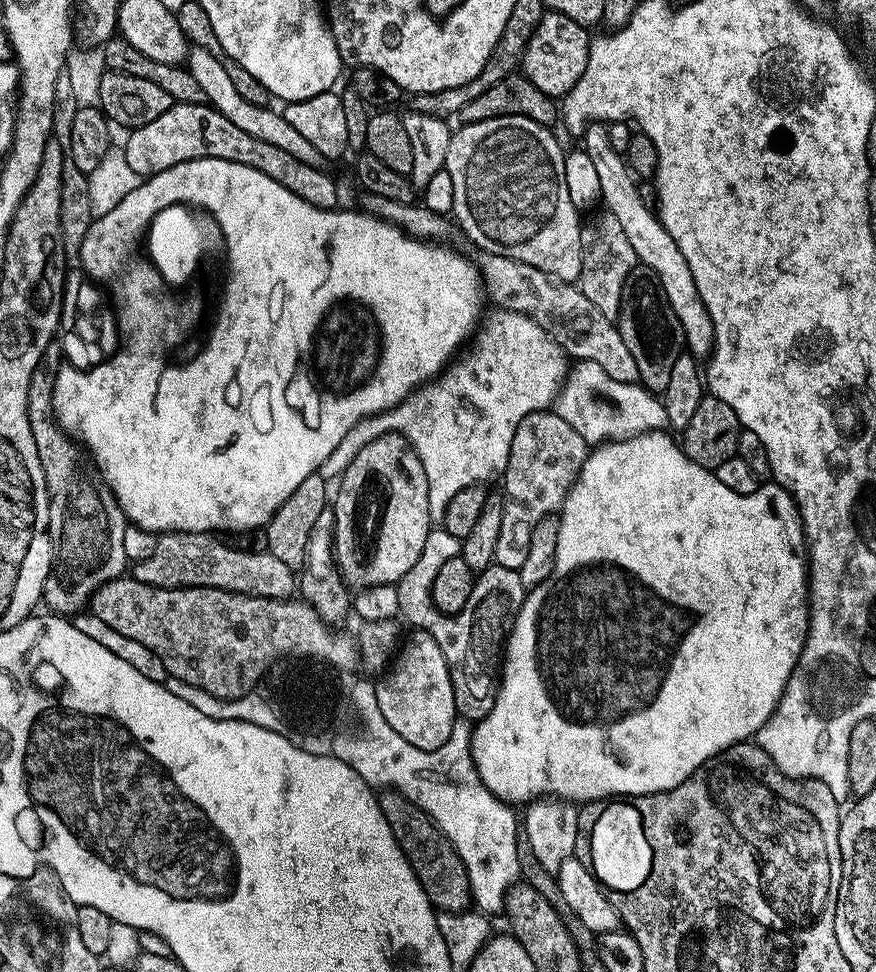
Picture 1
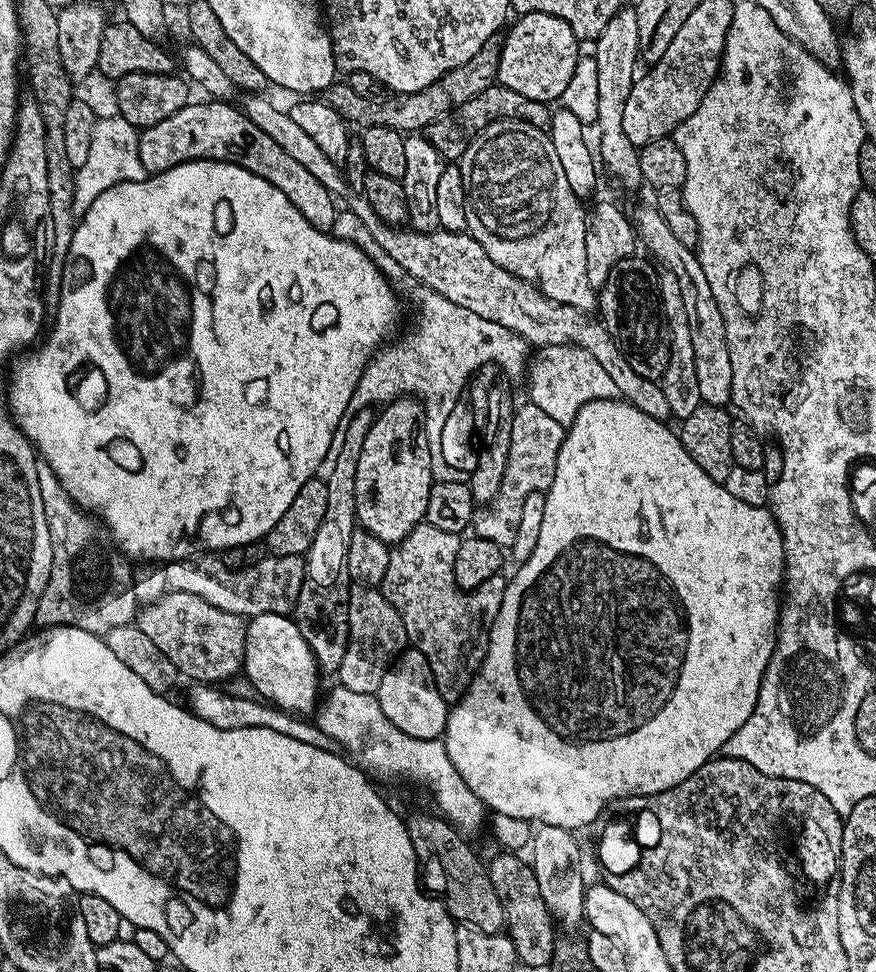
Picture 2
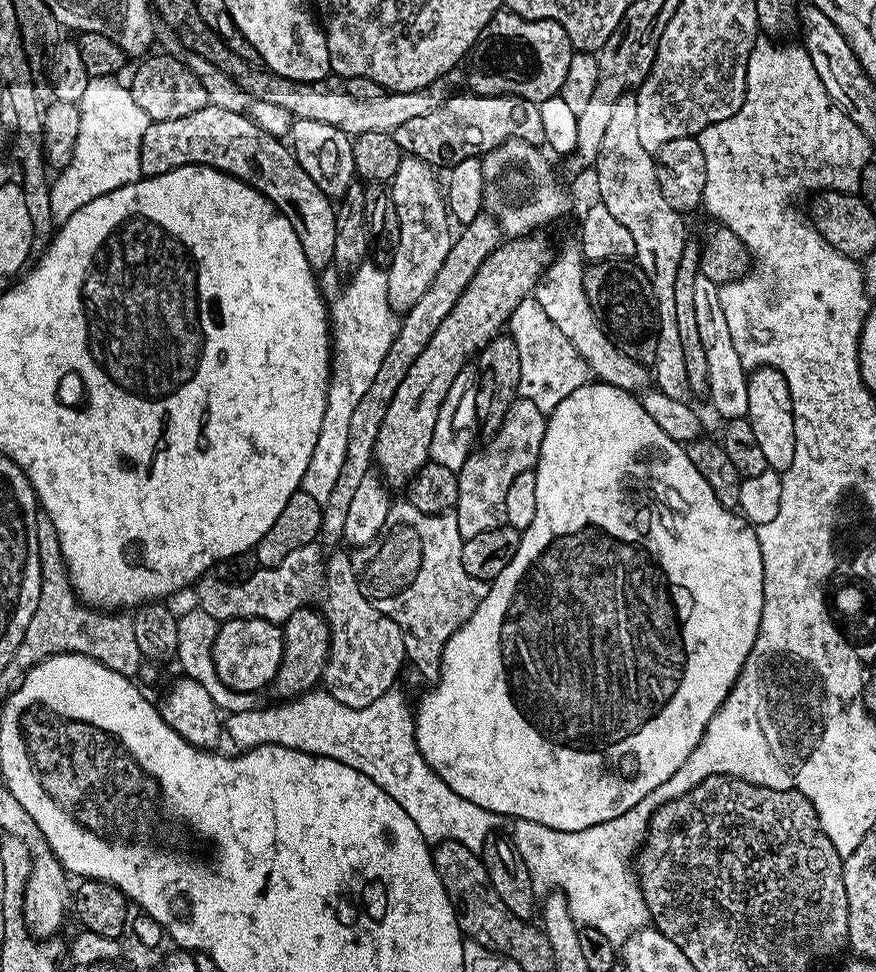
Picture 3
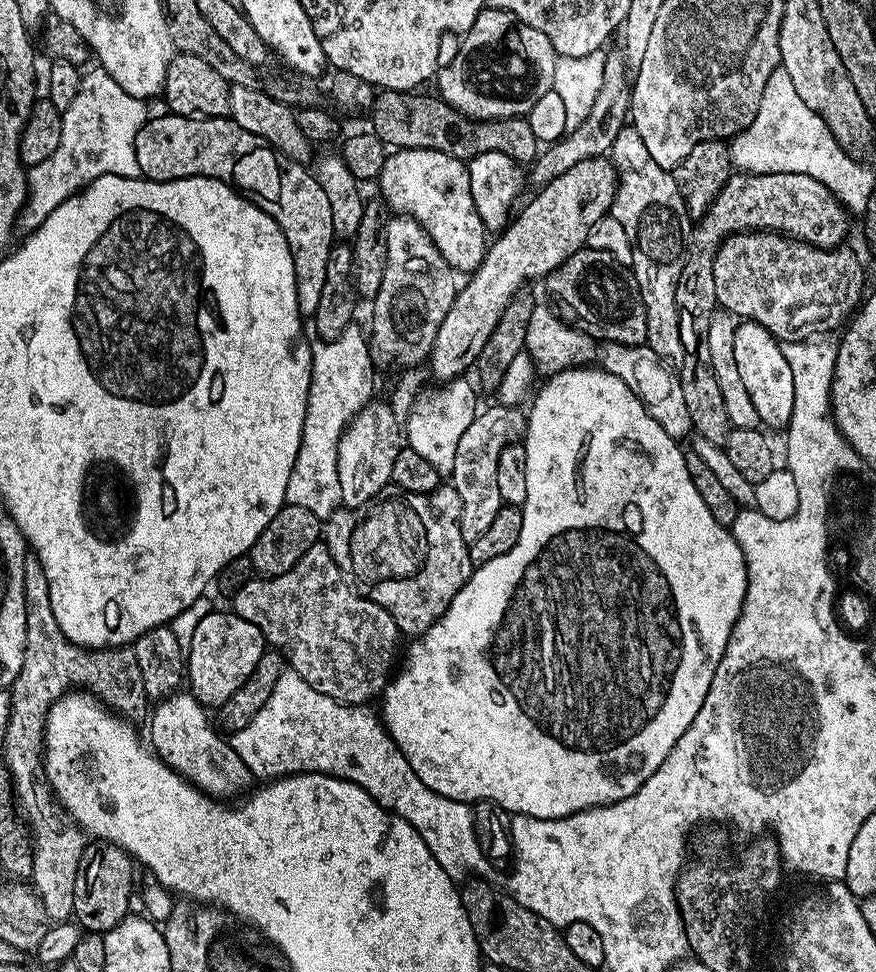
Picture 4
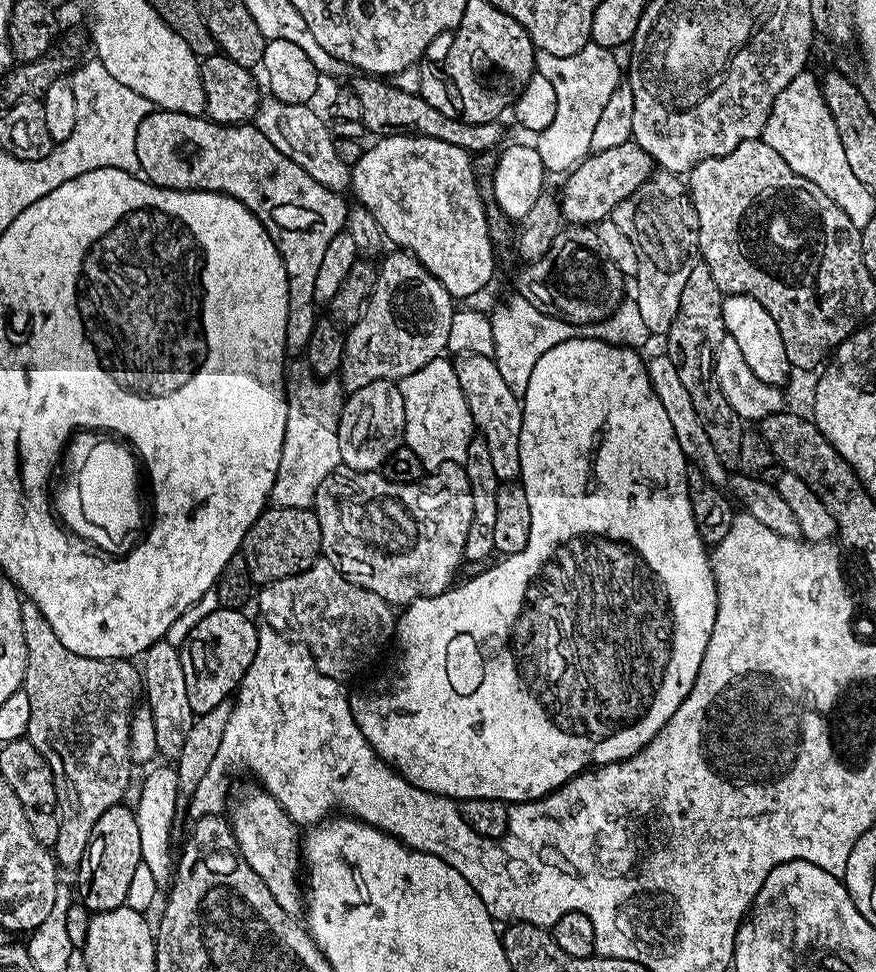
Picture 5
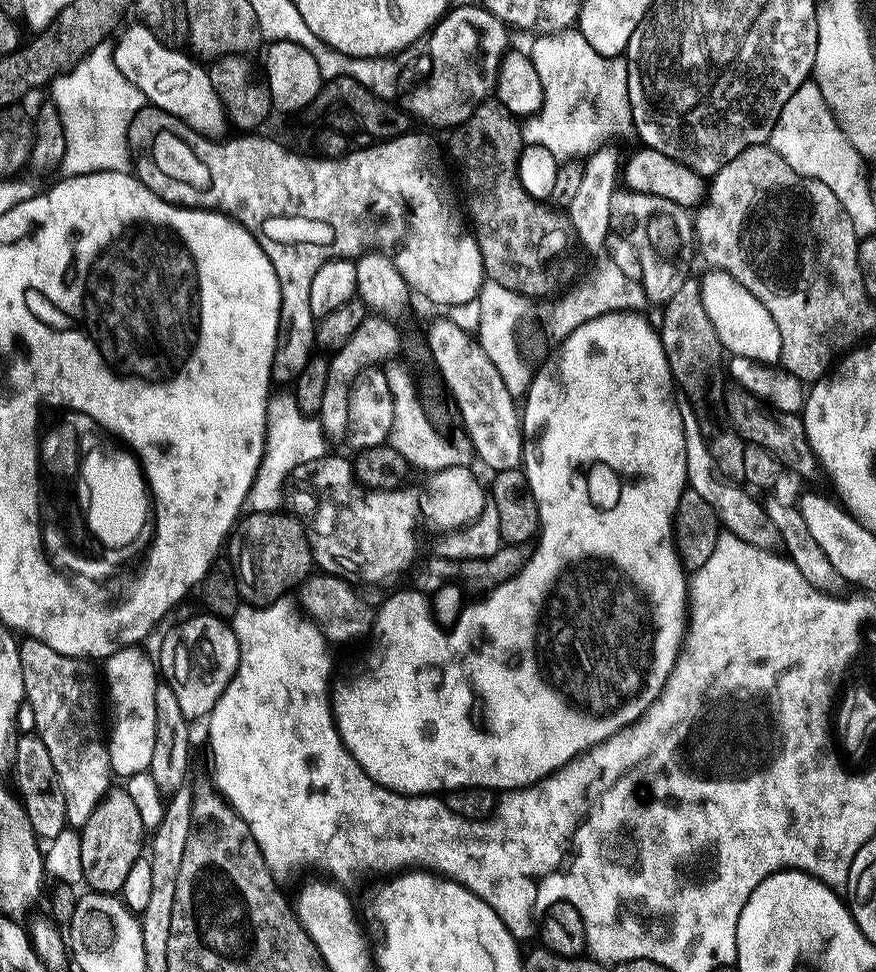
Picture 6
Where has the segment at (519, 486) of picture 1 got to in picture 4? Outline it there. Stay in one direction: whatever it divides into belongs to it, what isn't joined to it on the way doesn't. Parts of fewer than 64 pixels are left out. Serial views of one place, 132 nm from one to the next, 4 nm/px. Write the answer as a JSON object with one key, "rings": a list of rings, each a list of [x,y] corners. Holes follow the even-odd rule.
{"rings":[[[493,403],[493,408],[477,411],[474,422],[466,426],[466,434],[454,450],[454,470],[451,483],[460,496],[460,529],[462,538],[469,542],[477,540],[494,523],[502,501],[498,494],[498,458],[507,444],[519,441],[526,427],[526,416],[519,407]],[[453,480],[453,481],[452,481]]]}

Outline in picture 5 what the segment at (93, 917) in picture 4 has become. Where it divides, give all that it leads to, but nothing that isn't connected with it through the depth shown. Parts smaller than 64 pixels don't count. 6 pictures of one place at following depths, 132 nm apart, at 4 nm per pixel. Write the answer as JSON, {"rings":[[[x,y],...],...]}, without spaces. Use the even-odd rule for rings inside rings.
{"rings":[[[121,802],[110,806],[110,810],[106,810],[106,814],[102,814],[102,818],[92,824],[88,832],[88,845],[82,848],[82,859],[78,865],[78,900],[92,914],[125,907],[134,870],[143,858],[136,813],[126,805]]]}

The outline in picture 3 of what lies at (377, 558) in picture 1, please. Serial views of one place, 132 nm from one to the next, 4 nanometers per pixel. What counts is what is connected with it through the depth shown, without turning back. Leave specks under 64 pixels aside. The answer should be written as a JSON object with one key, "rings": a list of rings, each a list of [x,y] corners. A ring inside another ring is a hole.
{"rings":[[[529,234],[511,242],[501,243],[495,248],[478,266],[478,274],[470,278],[470,286],[454,302],[454,310],[442,318],[442,326],[434,330],[434,338],[426,342],[426,350],[418,354],[414,366],[410,366],[410,374],[406,374],[404,381],[398,385],[398,390],[394,393],[394,398],[390,401],[390,407],[386,410],[386,418],[382,418],[382,426],[378,430],[376,447],[374,449],[374,464],[378,469],[385,485],[389,489],[403,489],[422,470],[424,464],[429,463],[431,454],[431,439],[434,436],[435,424],[439,422],[439,414],[442,410],[443,400],[450,393],[450,388],[454,380],[462,369],[469,367],[470,361],[487,346],[501,331],[504,323],[513,319],[513,312],[523,299],[533,295],[536,284],[540,281],[547,270],[549,264],[554,259],[554,248],[548,245],[548,240],[544,234]]]}

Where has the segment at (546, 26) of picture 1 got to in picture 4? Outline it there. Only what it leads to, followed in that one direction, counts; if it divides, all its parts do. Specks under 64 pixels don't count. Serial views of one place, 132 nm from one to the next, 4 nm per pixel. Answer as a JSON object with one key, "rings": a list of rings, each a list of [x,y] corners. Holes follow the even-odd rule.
{"rings":[[[485,6],[474,18],[474,26],[463,33],[460,49],[452,56],[452,61],[439,69],[434,84],[437,84],[438,95],[454,110],[471,120],[505,120],[511,116],[527,117],[530,110],[542,98],[542,94],[552,91],[554,82],[554,66],[557,62],[554,46],[550,46],[550,38],[542,34],[542,30],[534,30],[534,26],[526,26],[514,14],[506,10],[498,10]]]}

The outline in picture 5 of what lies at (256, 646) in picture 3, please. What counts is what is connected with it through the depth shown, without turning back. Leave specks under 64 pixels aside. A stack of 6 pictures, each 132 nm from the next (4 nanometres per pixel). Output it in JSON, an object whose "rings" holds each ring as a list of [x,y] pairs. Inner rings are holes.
{"rings":[[[218,607],[202,618],[202,632],[204,628],[214,630],[214,634],[218,632],[218,654],[216,656],[212,656],[210,648],[202,644],[204,640],[194,640],[194,642],[200,642],[200,646],[192,646],[194,654],[180,652],[182,675],[186,678],[186,698],[190,700],[190,710],[196,716],[206,714],[214,710],[214,706],[225,703],[239,689],[246,670],[250,670],[250,662],[254,662],[258,628],[257,625],[252,625],[251,618],[243,616],[244,614],[238,608]],[[196,670],[202,674],[196,674]]]}

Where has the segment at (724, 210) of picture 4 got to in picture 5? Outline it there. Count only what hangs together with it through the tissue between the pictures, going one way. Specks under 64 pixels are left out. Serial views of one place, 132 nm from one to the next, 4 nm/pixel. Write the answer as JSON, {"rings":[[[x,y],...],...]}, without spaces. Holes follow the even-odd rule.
{"rings":[[[703,262],[692,265],[690,275],[686,277],[686,286],[682,289],[682,298],[678,302],[678,314],[670,326],[666,337],[666,354],[674,362],[674,370],[678,370],[678,378],[690,378],[686,385],[686,394],[690,394],[690,402],[694,402],[694,414],[698,414],[698,422],[702,422],[702,430],[706,434],[734,434],[745,432],[745,421],[726,402],[726,394],[716,381],[714,358],[718,342],[726,335],[724,319],[721,317],[723,304],[710,270]]]}

